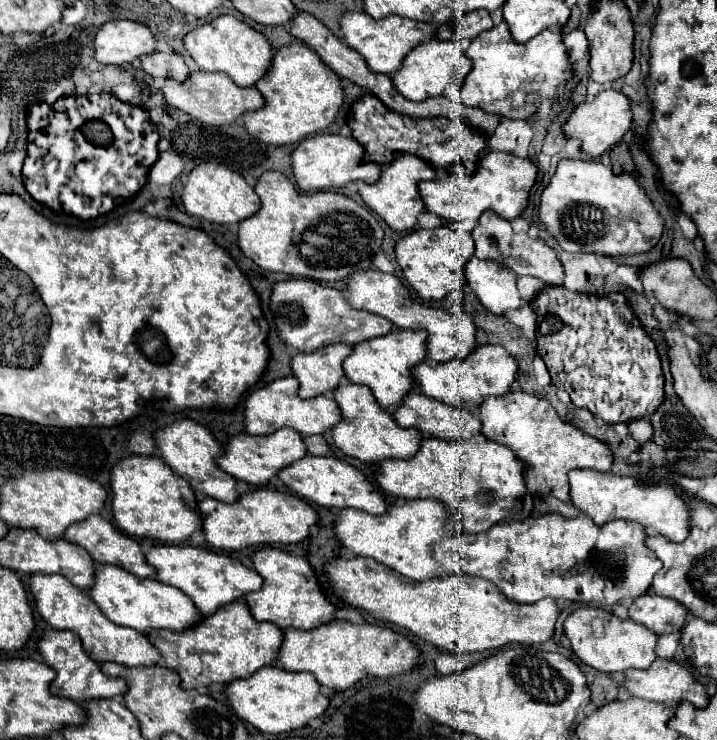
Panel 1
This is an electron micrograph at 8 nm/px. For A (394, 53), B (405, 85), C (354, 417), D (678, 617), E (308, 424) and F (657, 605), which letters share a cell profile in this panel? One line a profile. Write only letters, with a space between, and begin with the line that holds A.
A
B
C
D F
E

